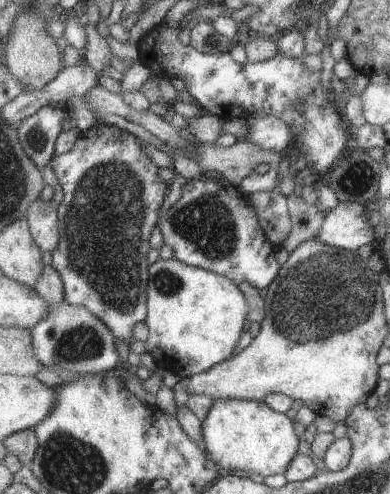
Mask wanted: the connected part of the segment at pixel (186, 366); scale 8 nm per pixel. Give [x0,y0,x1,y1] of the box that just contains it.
[144,257,248,378]

